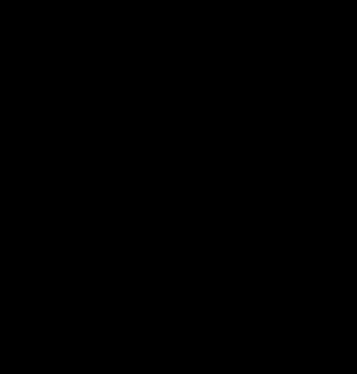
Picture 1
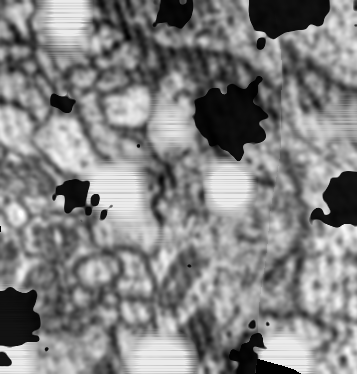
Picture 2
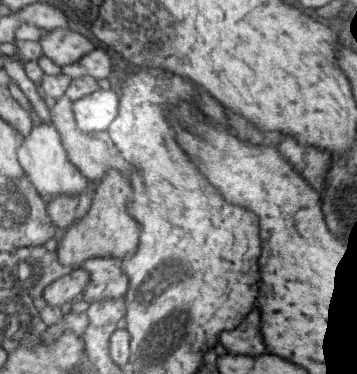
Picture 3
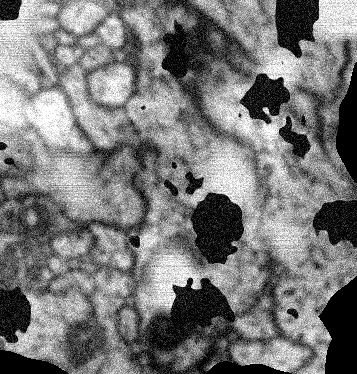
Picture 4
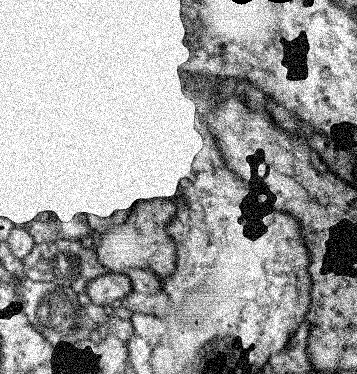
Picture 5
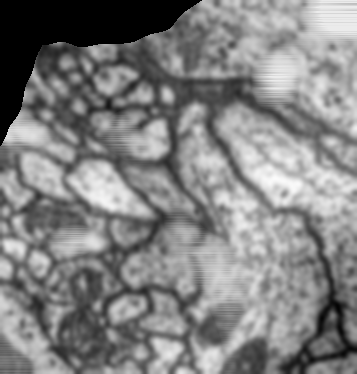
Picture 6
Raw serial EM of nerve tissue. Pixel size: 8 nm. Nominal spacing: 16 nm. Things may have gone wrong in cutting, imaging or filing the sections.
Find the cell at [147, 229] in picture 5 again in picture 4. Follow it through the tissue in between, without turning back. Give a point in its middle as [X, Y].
[111, 199]

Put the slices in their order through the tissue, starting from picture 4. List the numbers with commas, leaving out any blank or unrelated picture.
4, 3, 2, 5, 6

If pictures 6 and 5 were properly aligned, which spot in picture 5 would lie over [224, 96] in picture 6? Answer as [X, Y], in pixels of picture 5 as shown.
[220, 93]

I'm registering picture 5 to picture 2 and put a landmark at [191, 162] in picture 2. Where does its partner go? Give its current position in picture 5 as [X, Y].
[205, 183]

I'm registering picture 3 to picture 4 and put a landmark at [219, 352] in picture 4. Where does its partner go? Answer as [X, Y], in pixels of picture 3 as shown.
[208, 365]

